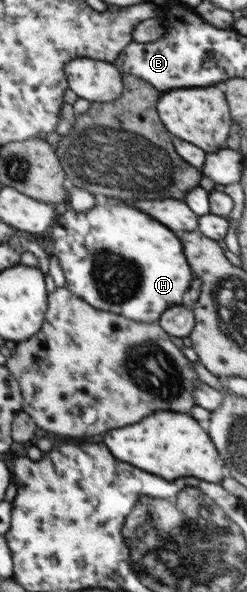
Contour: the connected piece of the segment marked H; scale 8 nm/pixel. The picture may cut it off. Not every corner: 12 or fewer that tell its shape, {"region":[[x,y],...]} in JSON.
{"region":[[127,202],[62,209],[53,256],[99,310],[157,322],[195,277]]}

